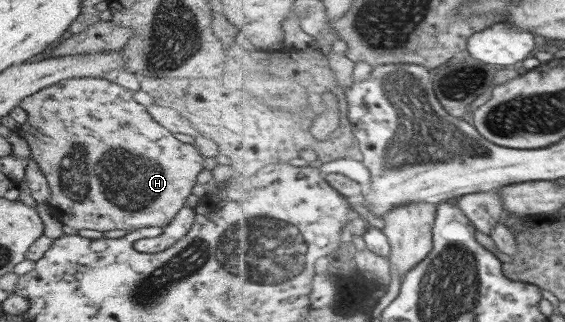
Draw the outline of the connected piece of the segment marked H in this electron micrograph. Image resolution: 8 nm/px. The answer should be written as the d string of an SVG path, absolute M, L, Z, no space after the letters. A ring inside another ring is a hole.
M73 78L43 88L35 95L27 96L18 105L28 114L18 133L27 141L30 156L45 175L51 191L51 213L63 225L75 230L89 229L99 232L163 228L173 221L191 196L197 175L203 170L205 156L194 145L179 142L173 134L154 122L146 107L135 102L132 93L108 79ZM51 110L61 116L67 138L51 138Z

